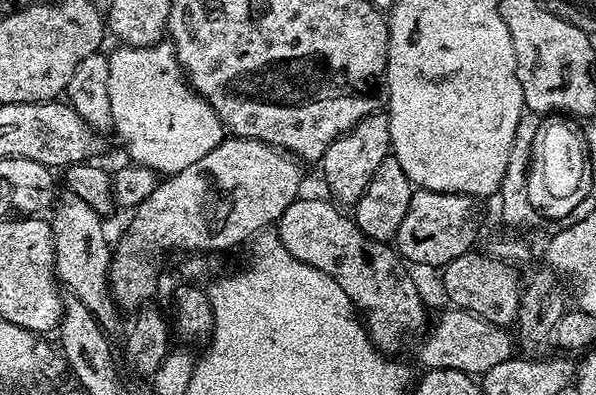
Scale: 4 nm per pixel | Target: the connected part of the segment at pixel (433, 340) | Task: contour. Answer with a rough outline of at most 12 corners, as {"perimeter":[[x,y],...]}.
{"perimeter":[[447,309],[422,336],[427,369],[482,377],[512,358],[508,328]]}

